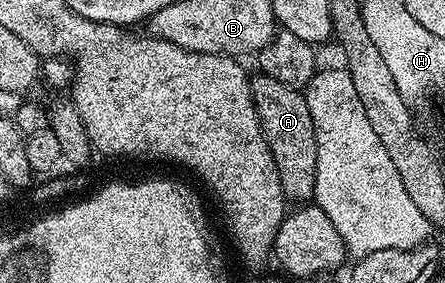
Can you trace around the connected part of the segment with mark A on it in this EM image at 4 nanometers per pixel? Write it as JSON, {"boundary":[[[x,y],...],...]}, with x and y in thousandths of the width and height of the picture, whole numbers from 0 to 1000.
{"boundary":[[[580,254],[575,269],[560,293],[564,336],[600,519],[622,580],[640,693],[652,714],[667,710],[658,717],[692,714],[708,675],[710,484],[690,350],[679,318],[627,293],[627,279],[609,279],[609,265]]]}

